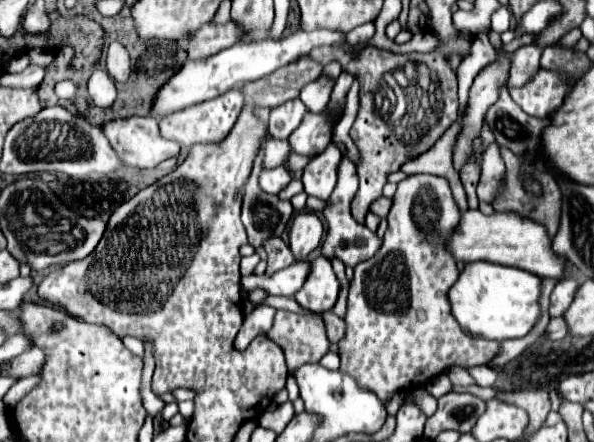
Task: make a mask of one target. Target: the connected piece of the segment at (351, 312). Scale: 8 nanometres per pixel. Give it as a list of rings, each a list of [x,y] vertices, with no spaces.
[[[409,175],[399,183],[393,197],[393,205],[387,215],[389,229],[383,237],[379,251],[373,259],[363,261],[355,267],[345,315],[347,335],[343,341],[339,341],[339,371],[357,379],[359,387],[369,387],[369,391],[373,391],[383,405],[387,405],[387,401],[395,393],[407,387],[421,387],[449,367],[459,365],[469,369],[477,365],[487,365],[499,349],[497,341],[465,335],[451,315],[447,291],[457,281],[459,271],[455,259],[445,249],[445,237],[457,227],[459,217],[461,211],[451,195],[445,177]]]

